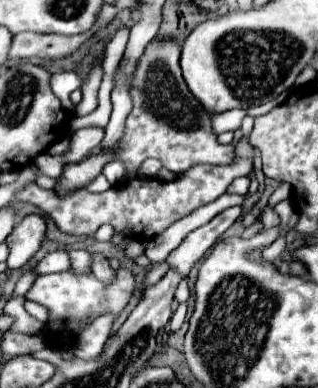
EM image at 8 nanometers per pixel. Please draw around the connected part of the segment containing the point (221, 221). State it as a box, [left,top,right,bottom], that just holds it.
[166,206,242,279]

